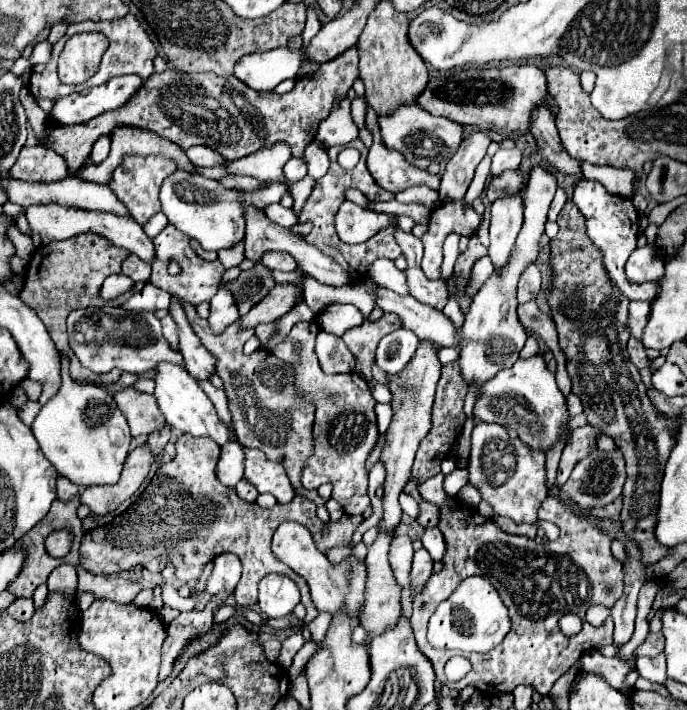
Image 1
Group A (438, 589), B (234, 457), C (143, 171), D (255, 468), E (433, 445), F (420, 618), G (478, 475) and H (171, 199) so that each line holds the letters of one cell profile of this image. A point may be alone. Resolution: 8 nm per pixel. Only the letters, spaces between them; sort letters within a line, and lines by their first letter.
A F
B
C
D
E
G
H

